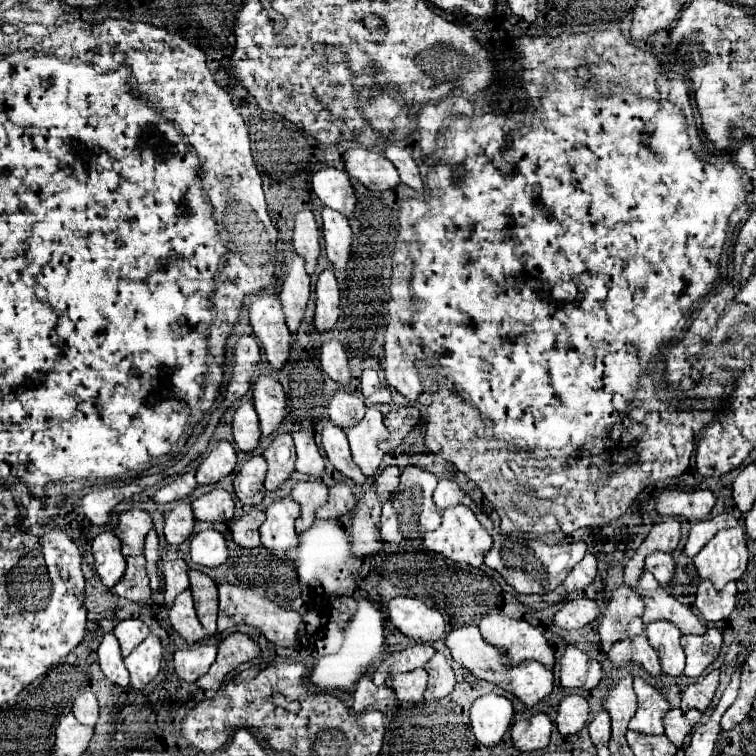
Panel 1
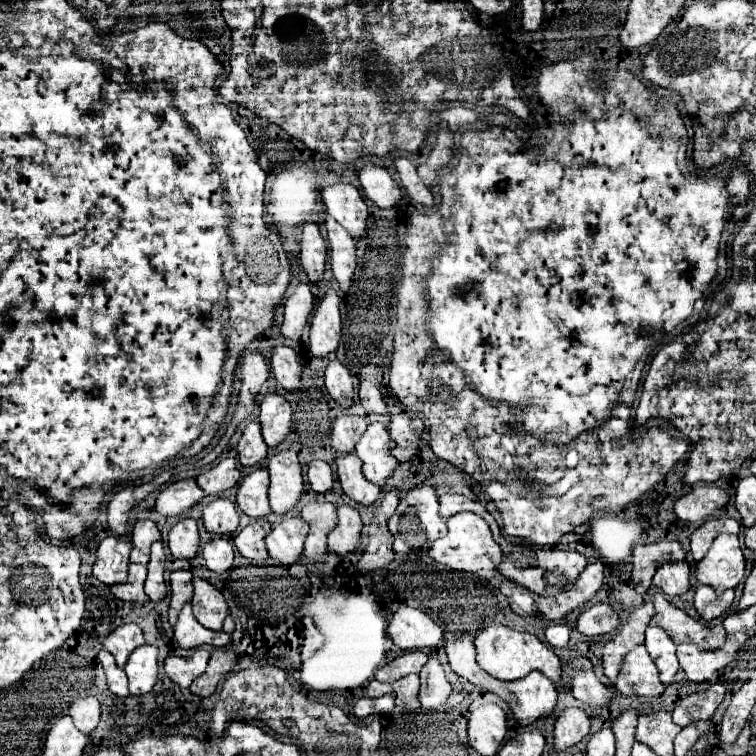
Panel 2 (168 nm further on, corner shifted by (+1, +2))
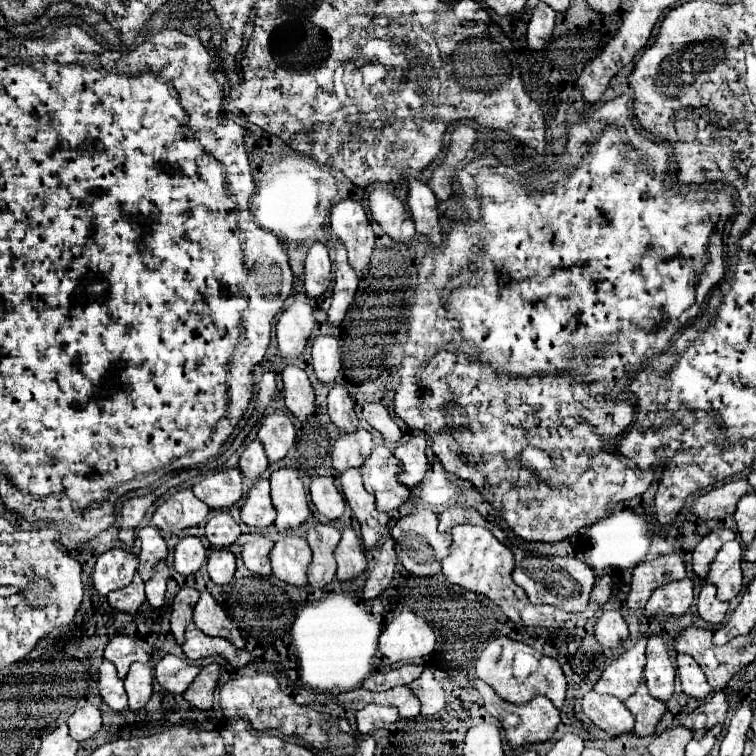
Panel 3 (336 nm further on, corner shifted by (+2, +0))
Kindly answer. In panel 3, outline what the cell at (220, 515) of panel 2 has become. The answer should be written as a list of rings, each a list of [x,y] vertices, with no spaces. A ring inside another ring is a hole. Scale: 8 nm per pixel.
[[[217,510],[213,512],[213,516],[209,518],[207,526],[205,526],[205,538],[217,546],[217,548],[225,548],[231,546],[241,534],[239,524],[231,518],[229,512],[225,510]]]

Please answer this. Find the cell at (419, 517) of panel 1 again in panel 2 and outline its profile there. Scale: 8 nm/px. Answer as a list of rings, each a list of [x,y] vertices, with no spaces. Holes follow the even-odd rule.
[[[422,486],[422,488],[410,490],[400,500],[396,514],[388,520],[388,528],[394,536],[394,552],[398,552],[398,554],[408,554],[408,552],[414,552],[414,550],[428,550],[430,542],[446,536],[448,530],[446,530],[446,522],[438,514],[436,490],[432,486]]]

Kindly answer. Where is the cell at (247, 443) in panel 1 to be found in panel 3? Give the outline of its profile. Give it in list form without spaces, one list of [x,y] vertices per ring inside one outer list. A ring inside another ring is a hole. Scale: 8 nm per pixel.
[[[253,440],[245,446],[241,458],[239,458],[239,470],[247,476],[247,478],[259,478],[265,468],[269,466],[269,460],[265,456],[263,444],[259,440]]]

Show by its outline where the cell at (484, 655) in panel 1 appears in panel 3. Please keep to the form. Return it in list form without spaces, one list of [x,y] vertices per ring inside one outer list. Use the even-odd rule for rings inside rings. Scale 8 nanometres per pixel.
[[[471,678],[471,682],[473,682],[473,688],[481,694],[487,712],[491,716],[495,716],[501,722],[501,726],[505,728],[507,740],[513,744],[513,748],[519,748],[519,746],[529,744],[529,742],[543,742],[543,740],[551,738],[553,730],[559,724],[559,710],[553,706],[553,702],[547,696],[537,694],[535,698],[531,698],[525,704],[513,704],[513,702],[507,702],[507,700],[499,698],[495,694],[495,688],[491,688],[487,682],[483,682],[479,678]]]

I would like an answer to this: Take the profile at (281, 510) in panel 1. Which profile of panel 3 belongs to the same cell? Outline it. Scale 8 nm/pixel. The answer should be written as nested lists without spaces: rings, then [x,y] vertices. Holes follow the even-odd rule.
[[[287,534],[285,538],[277,540],[271,554],[273,576],[287,582],[301,586],[307,582],[307,564],[311,562],[311,548],[303,536]]]

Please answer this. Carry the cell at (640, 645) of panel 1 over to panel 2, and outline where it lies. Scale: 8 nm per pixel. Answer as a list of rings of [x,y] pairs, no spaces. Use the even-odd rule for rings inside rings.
[[[644,646],[634,648],[622,664],[616,690],[624,696],[638,696],[640,704],[648,704],[652,698],[662,696],[664,686],[660,682],[660,674],[652,658],[648,656]]]

